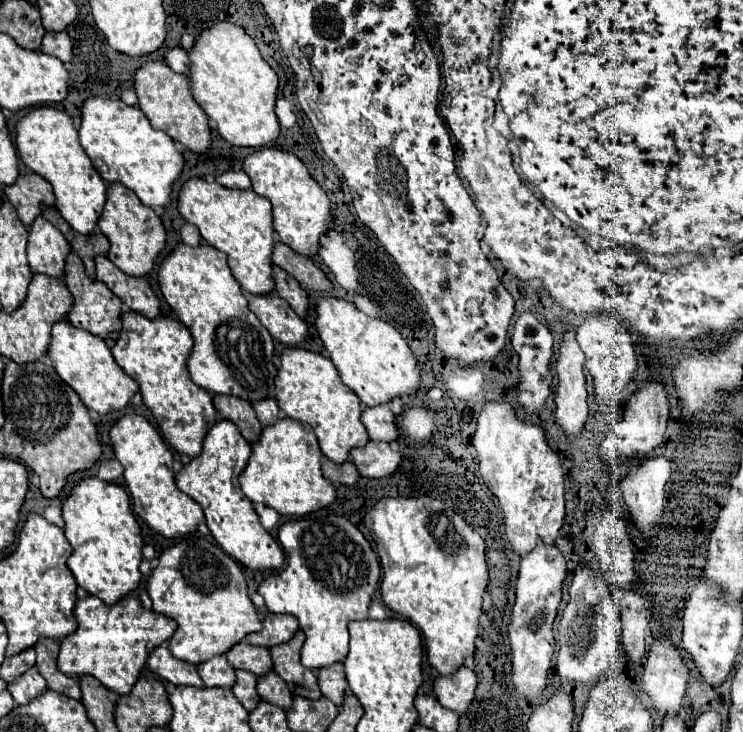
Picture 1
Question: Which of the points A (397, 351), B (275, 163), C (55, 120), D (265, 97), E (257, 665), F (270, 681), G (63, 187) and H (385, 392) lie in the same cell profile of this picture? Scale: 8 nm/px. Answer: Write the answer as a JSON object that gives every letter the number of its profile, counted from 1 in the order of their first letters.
{"A":1,"B":2,"C":3,"D":4,"E":5,"F":6,"G":3,"H":1}

